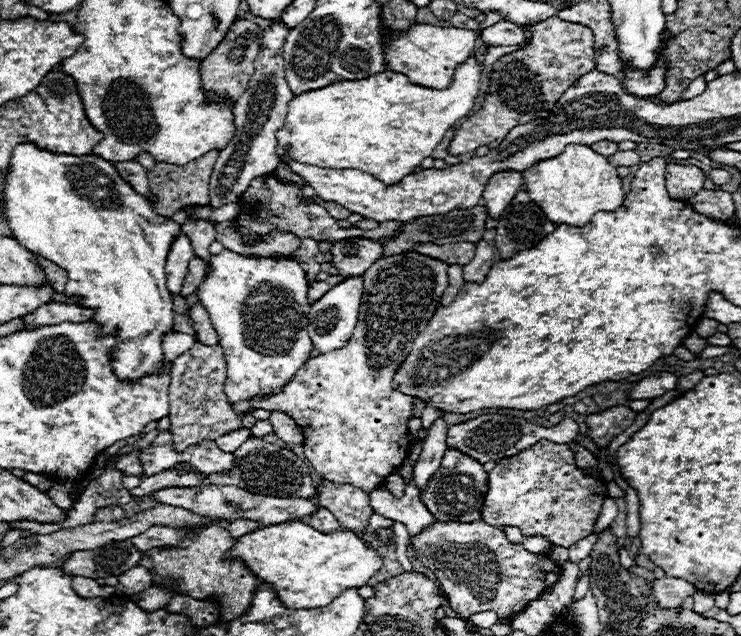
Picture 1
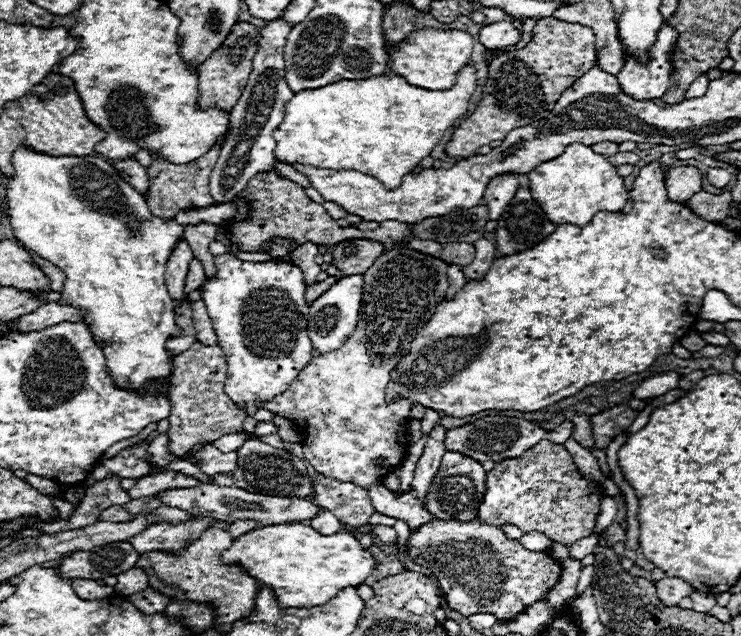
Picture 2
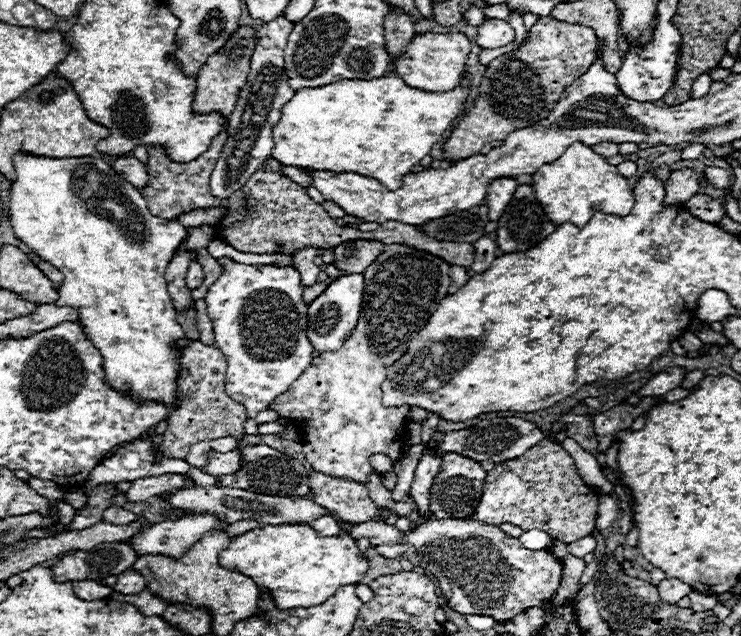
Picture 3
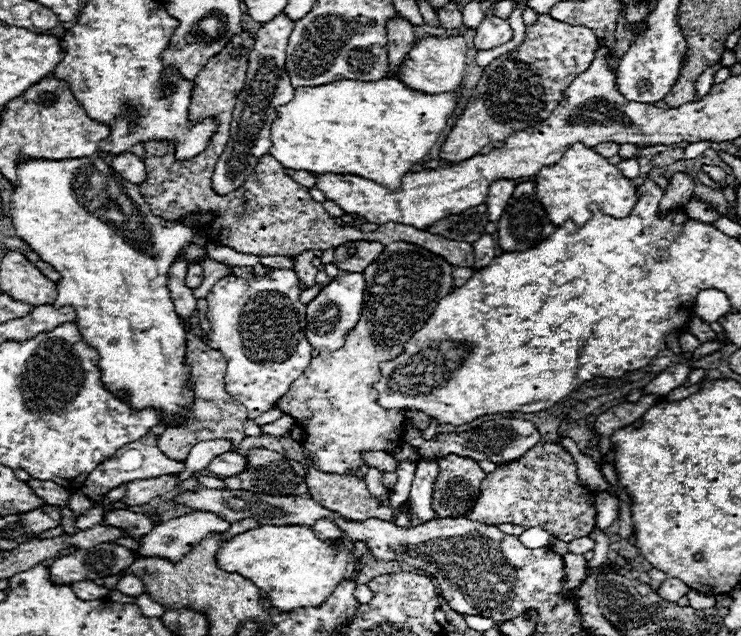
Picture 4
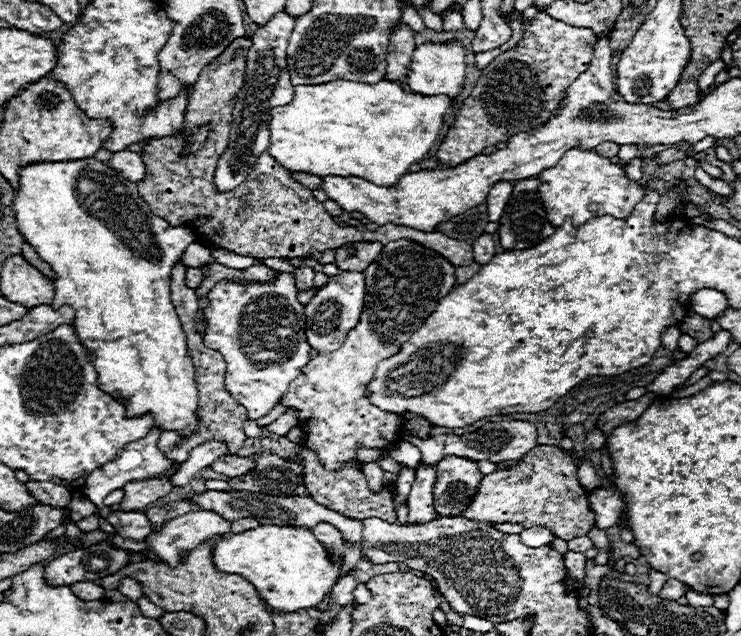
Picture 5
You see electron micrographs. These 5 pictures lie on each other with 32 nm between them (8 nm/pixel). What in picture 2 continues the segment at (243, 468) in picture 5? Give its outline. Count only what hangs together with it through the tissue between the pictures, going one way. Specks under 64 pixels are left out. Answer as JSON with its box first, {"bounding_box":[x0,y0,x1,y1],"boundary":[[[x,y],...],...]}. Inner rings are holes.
{"bounding_box":[198,446,238,476],"boundary":[[[206,446],[198,454],[198,458],[202,460],[202,464],[200,464],[202,472],[208,474],[208,476],[216,476],[216,474],[224,474],[224,472],[226,474],[234,472],[236,466],[238,466],[238,454],[236,452],[224,454],[224,452],[216,450],[214,446]]]}

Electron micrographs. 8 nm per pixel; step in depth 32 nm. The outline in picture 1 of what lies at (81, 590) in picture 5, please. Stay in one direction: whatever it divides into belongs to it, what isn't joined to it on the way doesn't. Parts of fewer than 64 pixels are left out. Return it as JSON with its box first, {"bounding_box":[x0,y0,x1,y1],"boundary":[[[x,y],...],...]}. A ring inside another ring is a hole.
{"bounding_box":[72,576,115,598],"boundary":[[[82,576],[72,578],[72,588],[82,598],[108,598],[115,592],[115,588],[112,586],[100,586],[96,580],[82,578]]]}

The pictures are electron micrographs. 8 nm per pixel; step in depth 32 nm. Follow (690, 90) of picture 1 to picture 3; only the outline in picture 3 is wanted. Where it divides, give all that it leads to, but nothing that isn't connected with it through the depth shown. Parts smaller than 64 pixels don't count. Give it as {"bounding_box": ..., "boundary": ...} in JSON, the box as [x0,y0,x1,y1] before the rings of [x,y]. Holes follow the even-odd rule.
{"bounding_box":[692,72,712,98],"boundary":[[[710,72],[702,74],[700,78],[696,78],[696,84],[692,86],[692,98],[702,98],[708,94],[710,90],[710,84],[712,84],[712,78],[710,78]]]}

